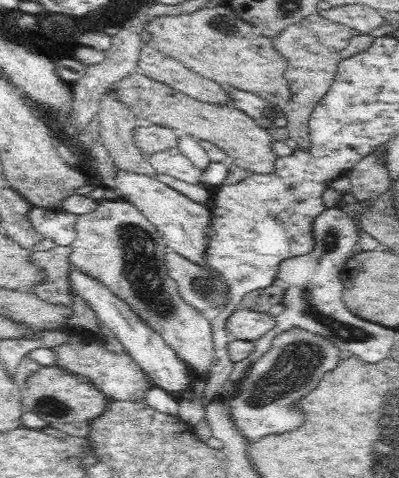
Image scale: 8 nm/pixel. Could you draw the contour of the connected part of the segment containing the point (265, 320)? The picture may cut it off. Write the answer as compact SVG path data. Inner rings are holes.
M235 308L226 318L223 328L234 340L250 341L264 335L274 327L274 320L266 313L258 313L243 308Z

